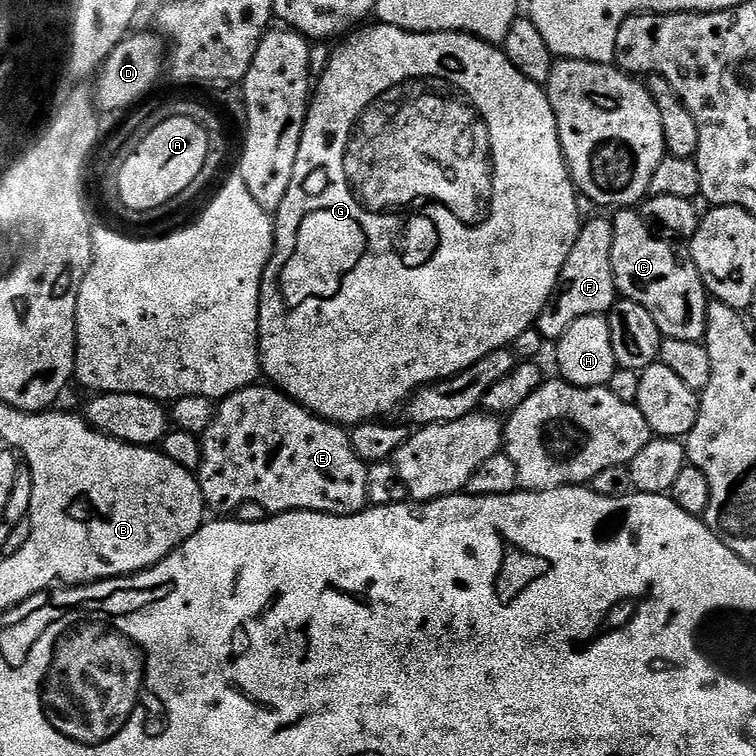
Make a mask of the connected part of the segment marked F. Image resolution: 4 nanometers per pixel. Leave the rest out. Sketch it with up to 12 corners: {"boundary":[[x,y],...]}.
{"boundary":[[612,221],[581,227],[534,325],[555,342],[618,299]]}

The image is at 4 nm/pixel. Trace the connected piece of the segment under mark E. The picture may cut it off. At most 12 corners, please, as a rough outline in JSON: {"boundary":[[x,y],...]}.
{"boundary":[[275,387],[215,405],[198,479],[216,514],[353,516],[351,435]]}

